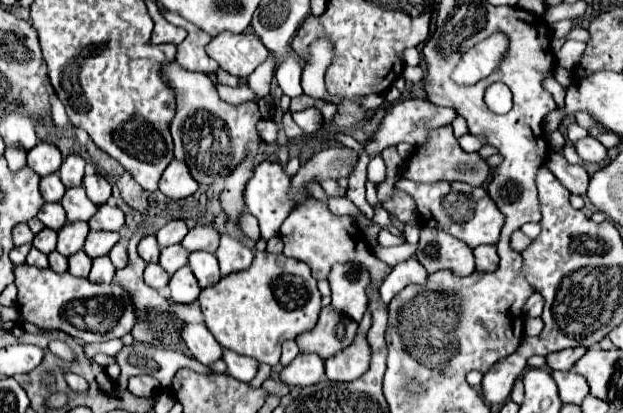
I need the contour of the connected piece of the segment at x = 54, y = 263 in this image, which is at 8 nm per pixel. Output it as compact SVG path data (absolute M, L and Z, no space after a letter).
M52 251L48 255L48 261L50 261L50 269L54 269L56 273L64 273L68 269L68 259L64 255L60 255L58 251Z

